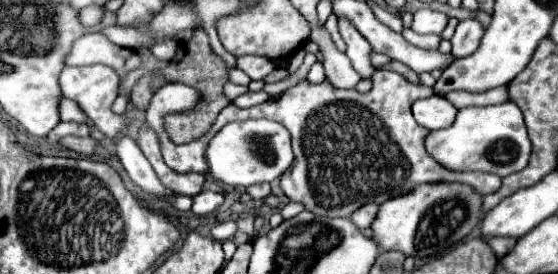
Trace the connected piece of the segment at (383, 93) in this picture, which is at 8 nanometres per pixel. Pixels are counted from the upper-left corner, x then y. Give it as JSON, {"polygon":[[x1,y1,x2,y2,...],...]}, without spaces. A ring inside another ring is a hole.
{"polygon":[[379,70,373,76,373,88,361,94,355,88,341,90,329,80,321,84,311,84,301,80,299,84,287,88,283,94,269,98,263,104,251,108,237,108,229,104,223,108,207,134,201,138,177,146,169,140,163,130,163,116,169,112,185,112,197,104,200,96,190,86,169,83,161,87,153,96,151,108,145,122,159,136,161,154,165,164,175,172,207,172,205,166,205,146,209,138,217,134,225,124,235,120,267,118,283,124,291,134,295,160,289,170,281,176,281,188,289,200,303,202,307,210,317,216,341,216,349,218,353,210,375,202,383,204,389,198,409,194,419,184,437,182,461,182,469,184,479,196,493,194,501,186,501,178,495,174,457,174,437,166,433,158,425,152,425,130,419,126,411,114,411,104,419,98,433,96,433,88,423,84,411,84,397,72],[325,194,325,196,323,196]]}

